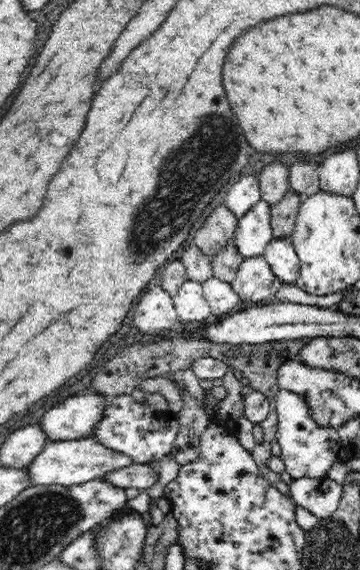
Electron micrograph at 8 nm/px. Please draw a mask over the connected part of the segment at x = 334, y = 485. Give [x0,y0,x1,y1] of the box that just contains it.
[289,477,343,520]

